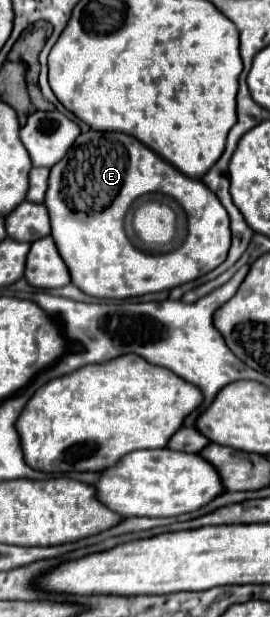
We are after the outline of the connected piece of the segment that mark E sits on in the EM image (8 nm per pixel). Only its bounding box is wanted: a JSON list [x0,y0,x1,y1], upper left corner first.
[45,131,231,299]

